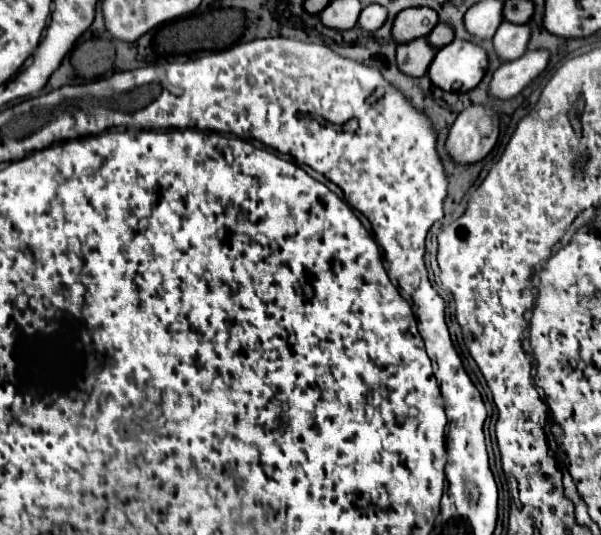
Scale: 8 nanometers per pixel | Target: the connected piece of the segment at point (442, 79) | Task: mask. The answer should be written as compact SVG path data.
M454 40L434 54L430 80L444 92L468 92L478 86L488 66L486 52L466 40Z

